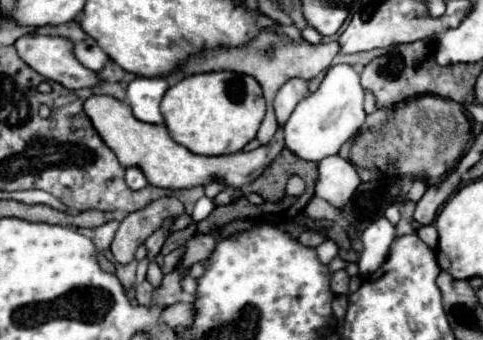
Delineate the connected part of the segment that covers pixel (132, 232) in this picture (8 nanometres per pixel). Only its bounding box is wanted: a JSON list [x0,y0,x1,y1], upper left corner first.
[111,197,185,265]

